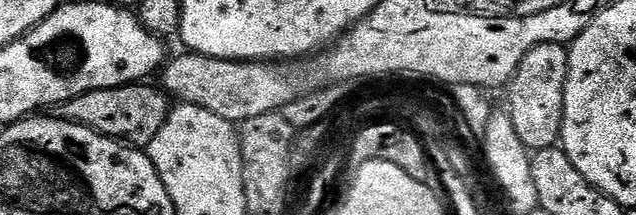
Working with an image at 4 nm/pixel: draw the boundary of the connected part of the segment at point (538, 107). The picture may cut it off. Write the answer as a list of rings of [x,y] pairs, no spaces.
[[[542,43],[529,49],[521,65],[517,65],[515,76],[506,88],[506,114],[511,116],[513,129],[517,129],[517,137],[521,137],[528,152],[534,153],[546,147],[554,147],[560,142],[569,69],[567,52],[568,48],[561,43]]]

